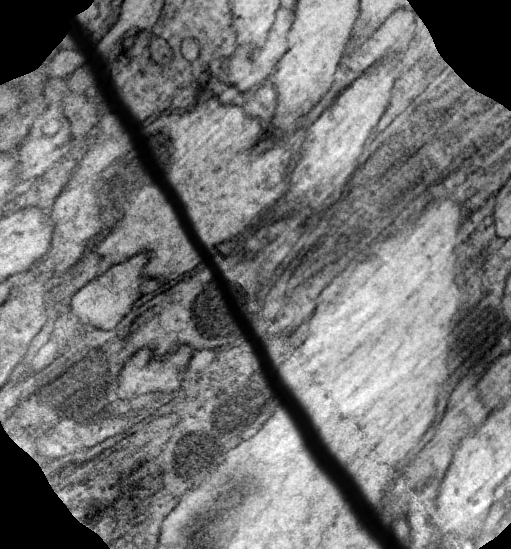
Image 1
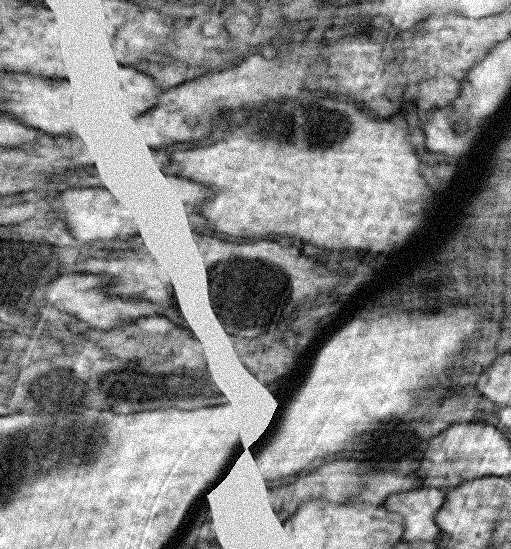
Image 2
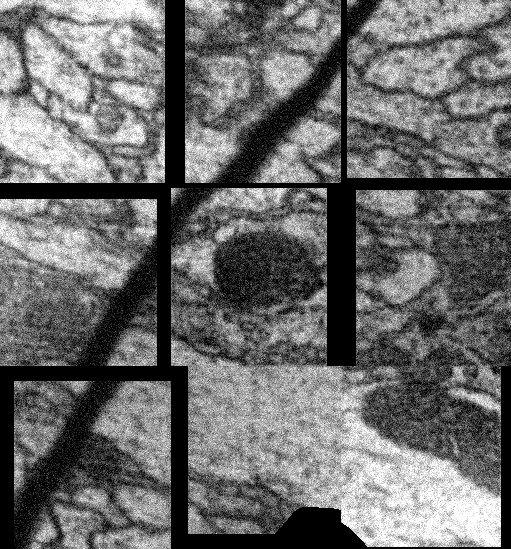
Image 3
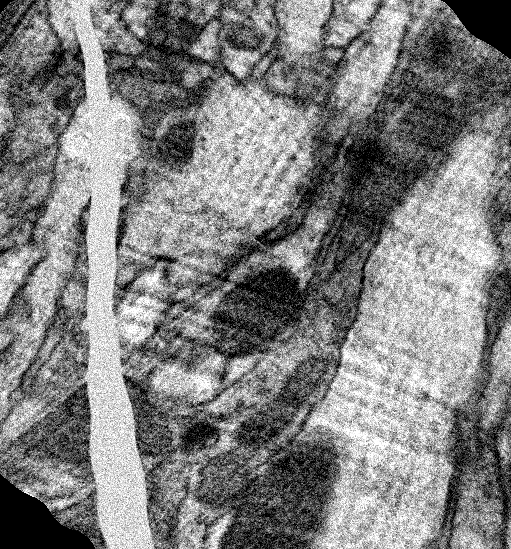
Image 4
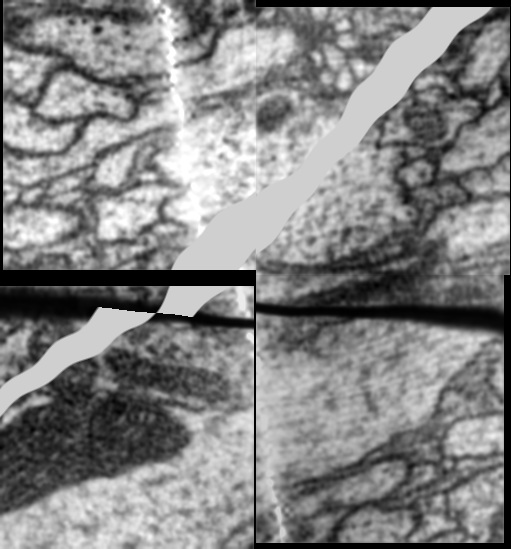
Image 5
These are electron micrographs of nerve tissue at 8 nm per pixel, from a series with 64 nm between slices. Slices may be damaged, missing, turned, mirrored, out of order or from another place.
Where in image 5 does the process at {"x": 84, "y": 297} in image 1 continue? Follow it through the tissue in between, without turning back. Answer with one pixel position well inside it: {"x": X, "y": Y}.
{"x": 116, "y": 217}

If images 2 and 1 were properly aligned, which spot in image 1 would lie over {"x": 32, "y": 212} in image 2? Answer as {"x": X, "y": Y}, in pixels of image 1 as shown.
{"x": 63, "y": 335}

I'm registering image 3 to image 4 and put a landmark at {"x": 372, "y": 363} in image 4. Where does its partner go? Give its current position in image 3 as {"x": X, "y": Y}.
{"x": 266, "y": 379}

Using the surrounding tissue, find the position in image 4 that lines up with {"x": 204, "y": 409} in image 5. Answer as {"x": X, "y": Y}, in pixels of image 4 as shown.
{"x": 326, "y": 393}

